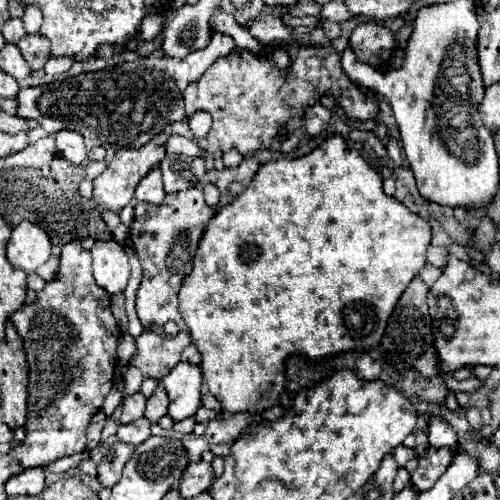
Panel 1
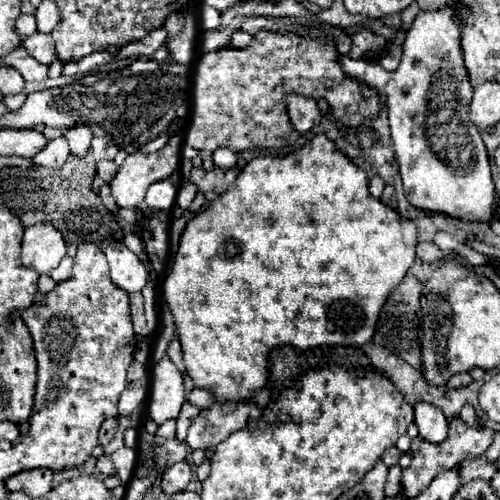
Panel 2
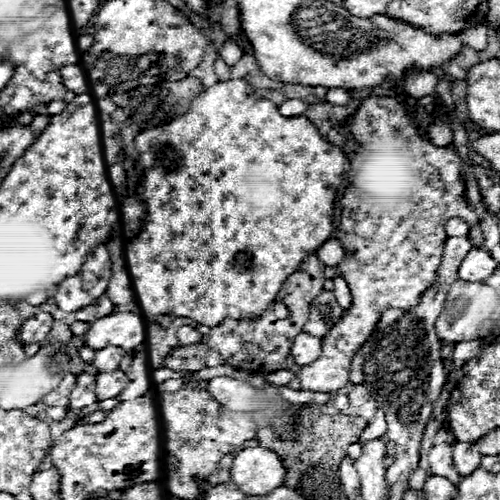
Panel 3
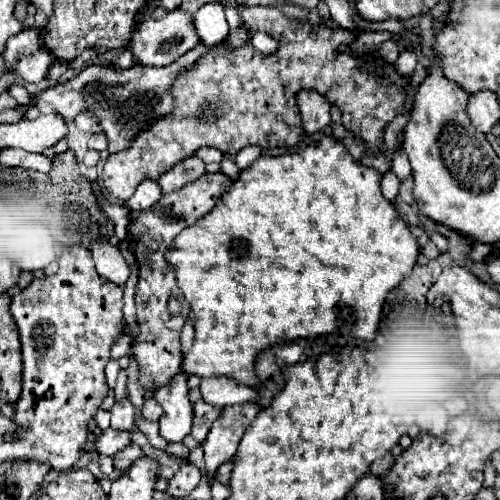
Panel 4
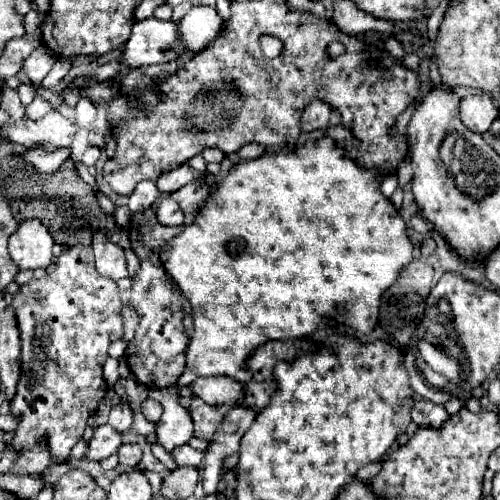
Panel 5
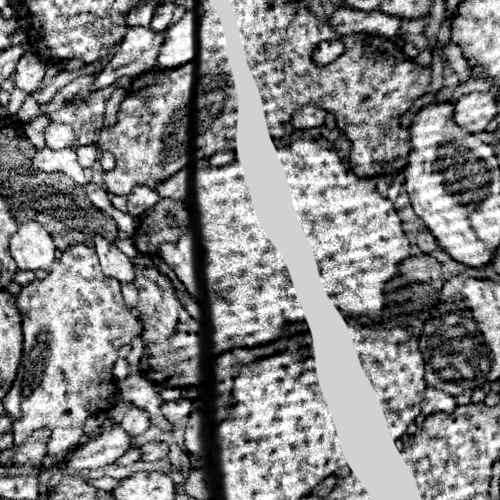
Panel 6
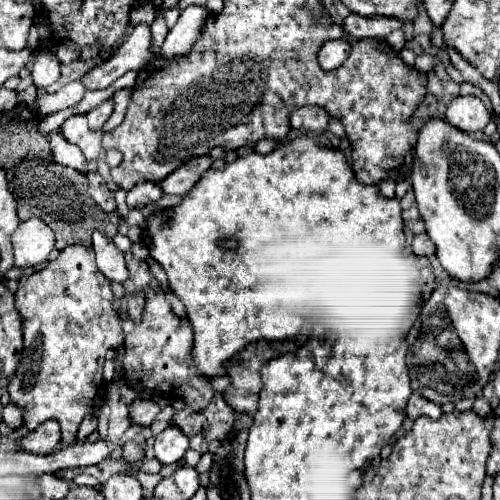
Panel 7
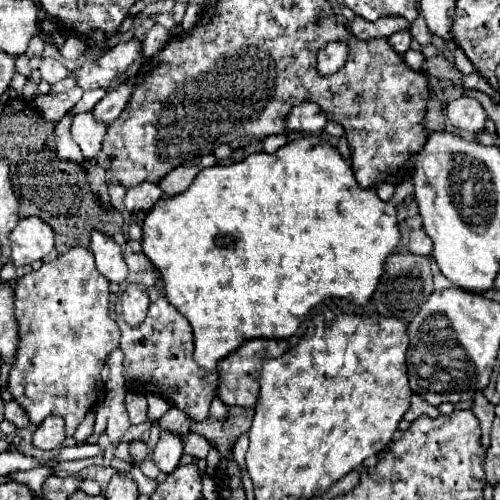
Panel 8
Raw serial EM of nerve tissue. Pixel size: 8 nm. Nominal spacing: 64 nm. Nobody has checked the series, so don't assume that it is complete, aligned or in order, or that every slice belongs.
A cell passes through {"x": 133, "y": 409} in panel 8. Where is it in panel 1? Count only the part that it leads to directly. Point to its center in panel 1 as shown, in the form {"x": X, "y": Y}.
{"x": 157, "y": 406}

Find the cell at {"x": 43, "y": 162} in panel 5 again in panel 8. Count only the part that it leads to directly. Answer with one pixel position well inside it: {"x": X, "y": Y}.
{"x": 67, "y": 149}

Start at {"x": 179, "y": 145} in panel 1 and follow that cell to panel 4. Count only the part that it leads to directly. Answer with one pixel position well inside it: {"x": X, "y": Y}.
{"x": 209, "y": 155}

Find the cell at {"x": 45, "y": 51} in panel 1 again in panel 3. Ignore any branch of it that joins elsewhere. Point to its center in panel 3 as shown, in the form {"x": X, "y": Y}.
{"x": 466, "y": 457}

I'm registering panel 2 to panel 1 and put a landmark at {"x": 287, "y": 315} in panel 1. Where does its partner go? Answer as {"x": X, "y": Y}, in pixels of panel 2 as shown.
{"x": 274, "y": 313}

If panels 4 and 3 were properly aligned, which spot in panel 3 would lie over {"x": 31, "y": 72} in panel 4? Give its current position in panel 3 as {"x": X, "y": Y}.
{"x": 437, "y": 456}

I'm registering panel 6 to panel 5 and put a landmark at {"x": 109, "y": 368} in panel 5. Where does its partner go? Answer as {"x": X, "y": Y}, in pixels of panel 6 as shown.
{"x": 121, "y": 368}

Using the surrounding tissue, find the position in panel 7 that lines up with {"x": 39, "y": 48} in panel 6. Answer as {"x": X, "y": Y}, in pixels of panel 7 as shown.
{"x": 53, "y": 40}

